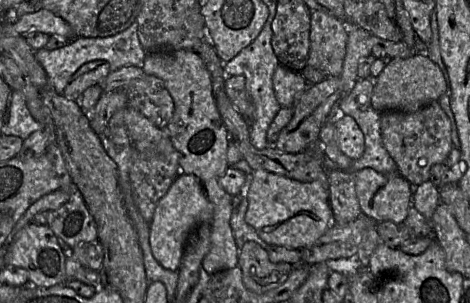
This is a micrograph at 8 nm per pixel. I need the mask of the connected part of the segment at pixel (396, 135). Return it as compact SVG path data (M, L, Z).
M438 101L414 112L381 113L380 119L383 143L395 161L398 173L413 187L428 181L430 168L435 164L443 164L453 147L451 122Z

